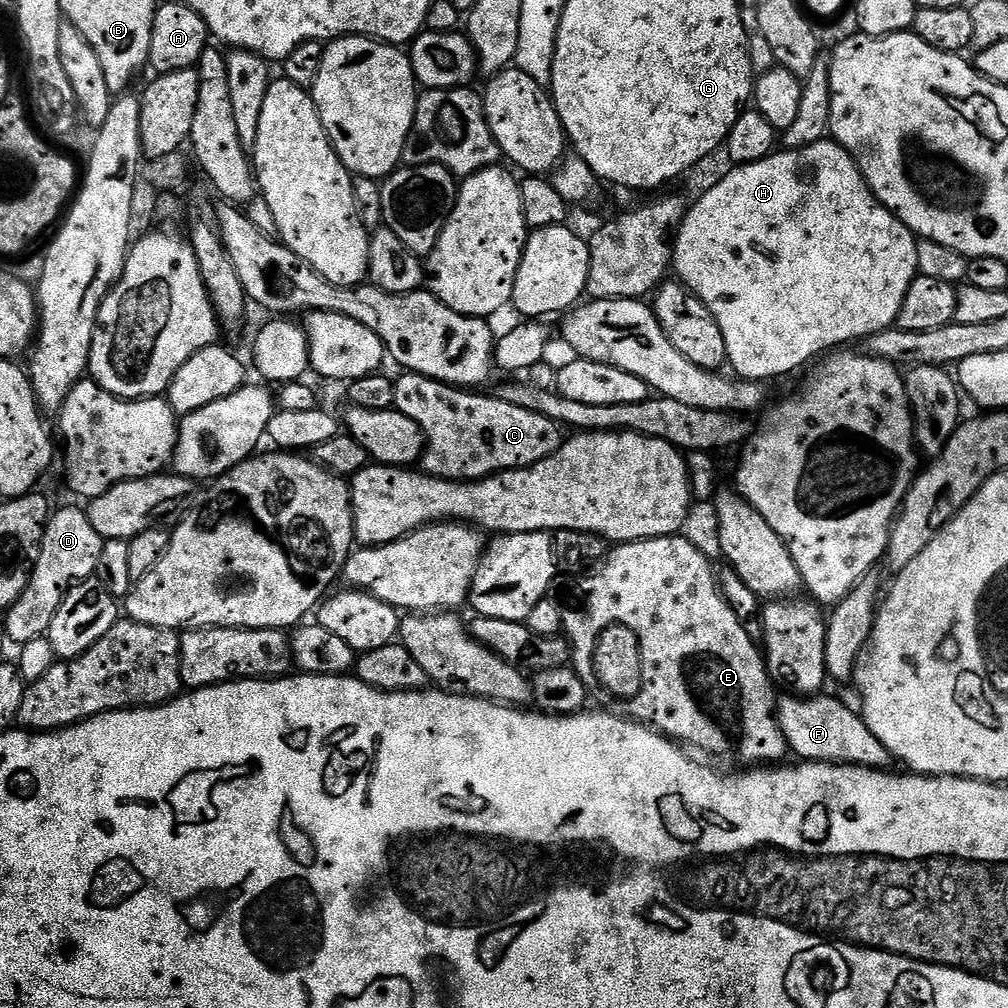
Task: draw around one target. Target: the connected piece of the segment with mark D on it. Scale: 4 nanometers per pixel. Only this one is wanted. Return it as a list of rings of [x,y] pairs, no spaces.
[[[83,507],[80,508],[60,508],[51,513],[48,523],[44,525],[44,537],[40,543],[40,553],[36,555],[32,564],[32,576],[28,580],[26,590],[22,590],[20,597],[7,609],[4,620],[4,632],[13,640],[16,646],[30,642],[30,638],[38,638],[45,635],[58,610],[58,606],[64,601],[64,594],[74,584],[79,584],[81,580],[95,577],[98,558],[102,554],[102,546],[105,539],[90,526],[90,518]]]

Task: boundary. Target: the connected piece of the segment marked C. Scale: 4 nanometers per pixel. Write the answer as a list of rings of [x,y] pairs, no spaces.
[[[405,371],[404,376],[395,377],[394,383],[394,408],[395,411],[406,414],[406,418],[414,418],[414,422],[418,422],[418,426],[424,435],[424,455],[422,457],[422,468],[427,475],[438,476],[442,480],[459,480],[461,482],[471,482],[473,480],[485,480],[487,476],[497,476],[499,472],[513,472],[515,468],[529,468],[538,462],[542,462],[546,458],[550,458],[550,454],[554,454],[560,449],[562,443],[561,425],[555,420],[546,418],[546,414],[538,414],[534,410],[522,410],[522,406],[510,406],[510,402],[502,402],[498,398],[494,398],[490,394],[484,394],[476,390],[465,390],[450,384],[444,384],[441,380],[431,380],[428,376],[419,376],[417,372]]]

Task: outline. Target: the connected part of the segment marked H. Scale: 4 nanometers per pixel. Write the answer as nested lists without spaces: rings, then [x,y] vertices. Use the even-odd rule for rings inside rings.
[[[831,138],[814,142],[814,146],[790,148],[773,151],[771,156],[762,158],[753,164],[742,164],[731,169],[713,188],[708,188],[696,200],[696,205],[684,213],[684,220],[676,232],[672,246],[671,271],[676,272],[675,279],[699,298],[708,312],[718,322],[722,338],[726,338],[728,364],[741,380],[759,380],[769,382],[775,376],[788,376],[799,370],[803,364],[811,365],[817,358],[823,357],[829,350],[848,346],[851,340],[863,341],[875,332],[885,332],[895,325],[906,290],[910,282],[918,275],[917,237],[890,211],[870,190],[866,178],[854,158],[843,146]]]

